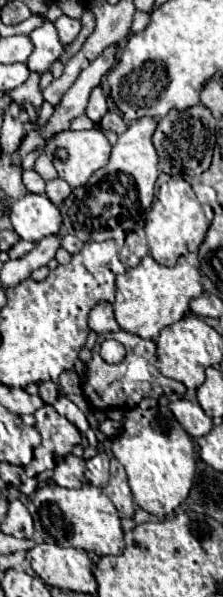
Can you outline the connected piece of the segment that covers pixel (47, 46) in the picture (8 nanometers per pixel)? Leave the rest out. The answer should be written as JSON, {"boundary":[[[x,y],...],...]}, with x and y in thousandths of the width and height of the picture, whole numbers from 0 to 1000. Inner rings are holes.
{"boundary":[[[197,30],[197,40],[135,54],[135,67],[152,74],[152,87],[126,97],[126,114],[152,121],[215,121],[224,111],[278,90],[278,74],[260,67],[260,54],[242,40]]]}

